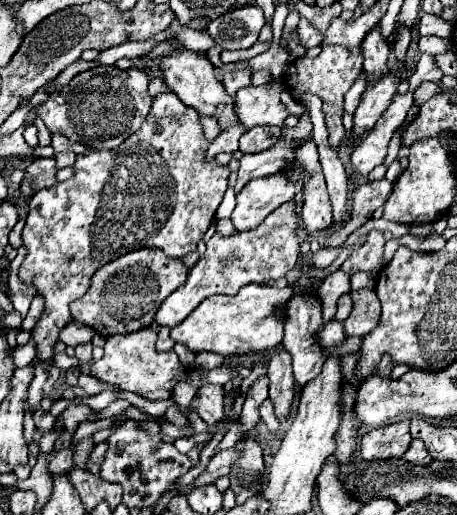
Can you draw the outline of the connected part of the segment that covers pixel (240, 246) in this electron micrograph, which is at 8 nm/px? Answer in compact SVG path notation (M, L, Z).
M286 202L280 208L276 208L272 214L264 218L264 222L248 232L236 232L234 236L220 236L214 234L206 242L206 252L200 256L200 260L188 270L188 280L176 288L156 312L154 322L160 326L178 326L204 298L214 294L228 294L234 296L242 286L246 284L264 284L270 278L282 278L298 260L300 248L298 248L298 236L296 236L298 220L294 212L294 202Z

